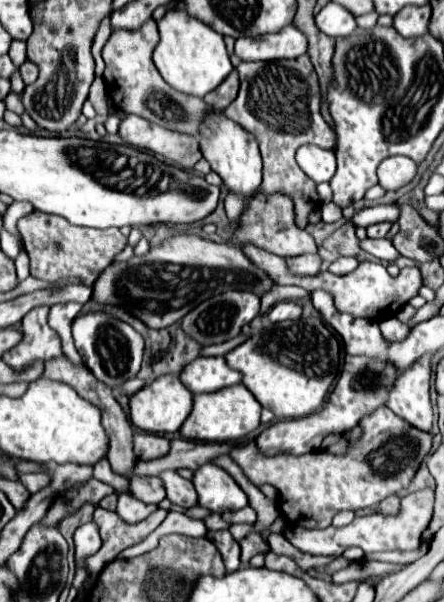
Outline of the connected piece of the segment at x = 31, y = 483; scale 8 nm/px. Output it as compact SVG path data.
M26 473L26 475L18 475L18 481L26 487L28 493L36 493L42 487L46 487L50 483L52 477L46 477L44 473Z

